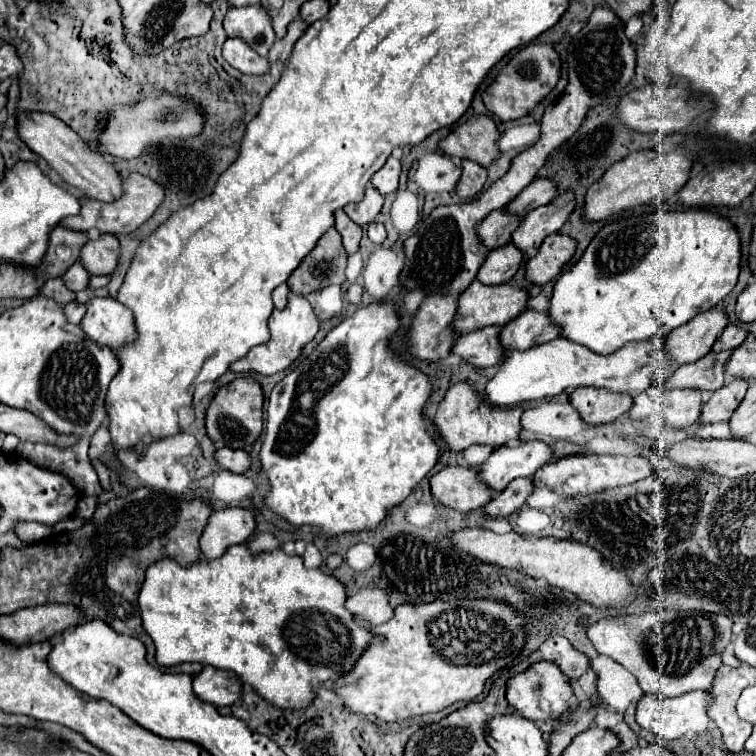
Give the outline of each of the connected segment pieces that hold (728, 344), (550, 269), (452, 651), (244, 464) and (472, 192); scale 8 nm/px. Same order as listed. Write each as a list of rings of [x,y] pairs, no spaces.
[[[727,325],[725,331],[721,333],[721,337],[715,341],[713,351],[723,351],[723,349],[735,349],[739,347],[745,339],[747,339],[749,331],[745,327],[737,327],[737,325]]]
[[[561,233],[549,235],[549,239],[545,239],[543,245],[539,247],[537,255],[527,259],[525,263],[527,281],[539,285],[549,283],[553,277],[561,273],[563,265],[575,255],[575,249],[577,249],[577,241],[573,237]]]
[[[457,599],[427,605],[399,605],[395,607],[395,615],[387,623],[371,627],[373,635],[385,639],[377,643],[373,641],[367,651],[361,653],[361,659],[357,659],[349,675],[333,679],[331,691],[343,699],[345,709],[361,715],[375,715],[383,721],[403,721],[425,713],[437,713],[457,701],[473,701],[477,695],[483,693],[485,681],[519,655],[525,643],[525,623],[527,619],[519,615],[513,607],[489,599]]]
[[[219,447],[215,451],[217,461],[233,471],[233,473],[245,473],[251,467],[251,455],[245,449],[231,449],[231,447]]]
[[[463,161],[463,175],[457,183],[457,195],[461,199],[471,199],[483,191],[487,179],[487,169],[473,163],[473,161]]]

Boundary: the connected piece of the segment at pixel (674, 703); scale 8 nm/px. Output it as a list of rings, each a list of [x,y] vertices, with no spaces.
[[[689,691],[685,695],[679,695],[679,697],[673,697],[673,699],[667,699],[667,697],[659,697],[659,695],[643,695],[639,701],[637,701],[637,711],[635,711],[635,719],[637,723],[657,735],[659,739],[679,739],[687,733],[701,733],[701,731],[707,731],[711,721],[707,717],[707,711],[705,707],[709,707],[711,703],[711,697],[705,695],[705,691]]]

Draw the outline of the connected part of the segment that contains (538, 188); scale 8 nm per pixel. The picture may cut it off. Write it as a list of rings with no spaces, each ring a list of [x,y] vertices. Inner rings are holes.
[[[537,177],[507,205],[507,211],[525,217],[531,209],[547,205],[555,195],[557,195],[557,185],[553,185],[553,181],[547,177]]]

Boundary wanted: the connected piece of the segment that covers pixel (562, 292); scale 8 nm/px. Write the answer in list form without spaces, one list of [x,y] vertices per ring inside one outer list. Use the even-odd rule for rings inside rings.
[[[689,209],[689,211],[651,211],[645,215],[631,215],[631,217],[621,217],[621,221],[611,221],[607,223],[589,243],[589,247],[585,249],[585,253],[581,255],[581,259],[571,265],[567,271],[563,271],[559,275],[559,279],[555,281],[555,289],[553,289],[553,297],[551,297],[551,319],[557,325],[563,325],[563,337],[589,347],[591,351],[599,353],[599,355],[609,355],[617,349],[621,349],[625,343],[629,341],[643,341],[649,339],[653,335],[667,335],[673,329],[677,329],[679,325],[687,323],[689,319],[693,319],[697,313],[707,311],[711,307],[715,307],[717,303],[723,301],[723,297],[735,287],[737,277],[741,271],[741,237],[737,227],[721,217],[715,211],[705,211],[705,209]]]

